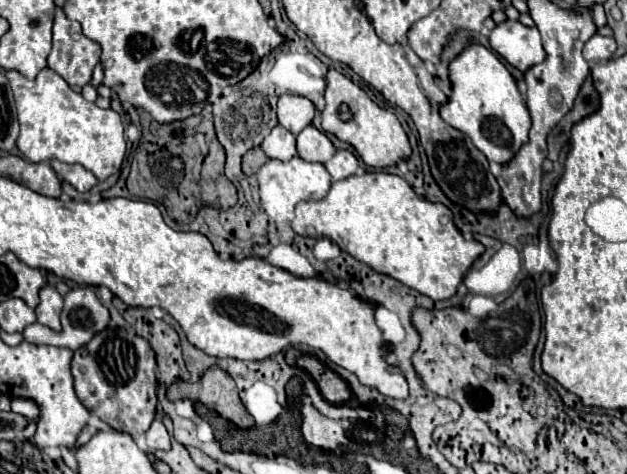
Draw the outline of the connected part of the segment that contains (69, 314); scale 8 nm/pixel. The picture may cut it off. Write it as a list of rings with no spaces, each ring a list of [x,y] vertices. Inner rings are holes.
[[[77,287],[77,289],[71,289],[67,295],[65,295],[65,305],[63,305],[63,311],[61,311],[61,331],[53,331],[41,323],[33,323],[33,325],[27,325],[23,329],[23,337],[27,343],[43,343],[43,345],[55,345],[55,347],[67,347],[67,349],[79,349],[81,345],[85,345],[93,333],[99,333],[107,327],[109,323],[109,311],[107,307],[101,305],[101,301],[97,299],[95,291],[89,289],[89,287]]]

